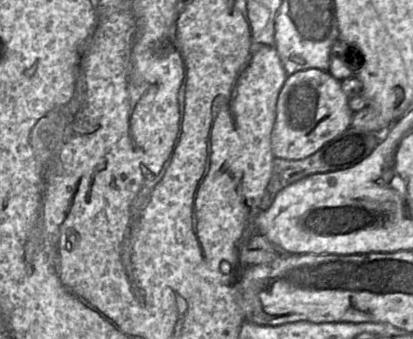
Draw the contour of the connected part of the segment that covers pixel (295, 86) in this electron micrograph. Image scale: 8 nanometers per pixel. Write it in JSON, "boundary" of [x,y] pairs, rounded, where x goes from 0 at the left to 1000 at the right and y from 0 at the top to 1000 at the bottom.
{"boundary":[[[741,204],[700,221],[673,283],[668,310],[668,354],[656,395],[656,437],[666,466],[692,472],[736,469],[816,398],[847,375],[857,330],[845,316],[845,289],[826,260],[826,242],[794,209]]]}

